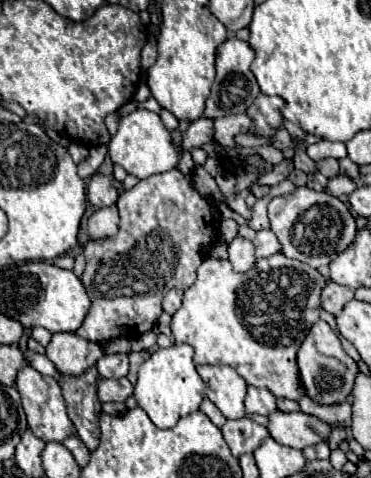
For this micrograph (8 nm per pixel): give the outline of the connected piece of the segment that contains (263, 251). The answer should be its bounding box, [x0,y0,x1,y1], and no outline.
[253,230,281,258]

